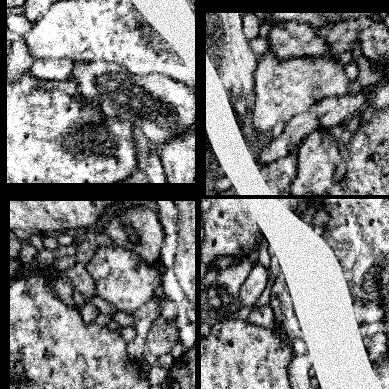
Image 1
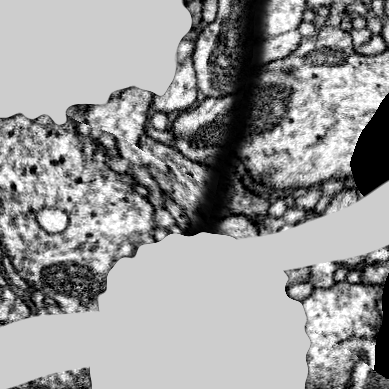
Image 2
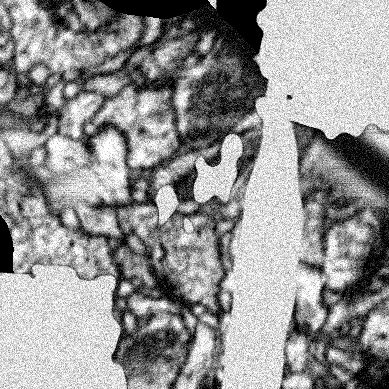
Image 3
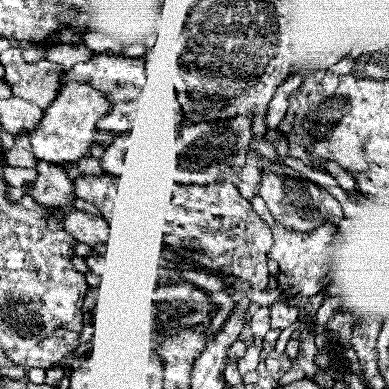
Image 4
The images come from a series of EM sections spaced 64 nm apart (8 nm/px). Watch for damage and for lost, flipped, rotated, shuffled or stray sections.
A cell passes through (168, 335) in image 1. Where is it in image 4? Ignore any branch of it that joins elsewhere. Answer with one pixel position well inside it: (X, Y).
(282, 317)

